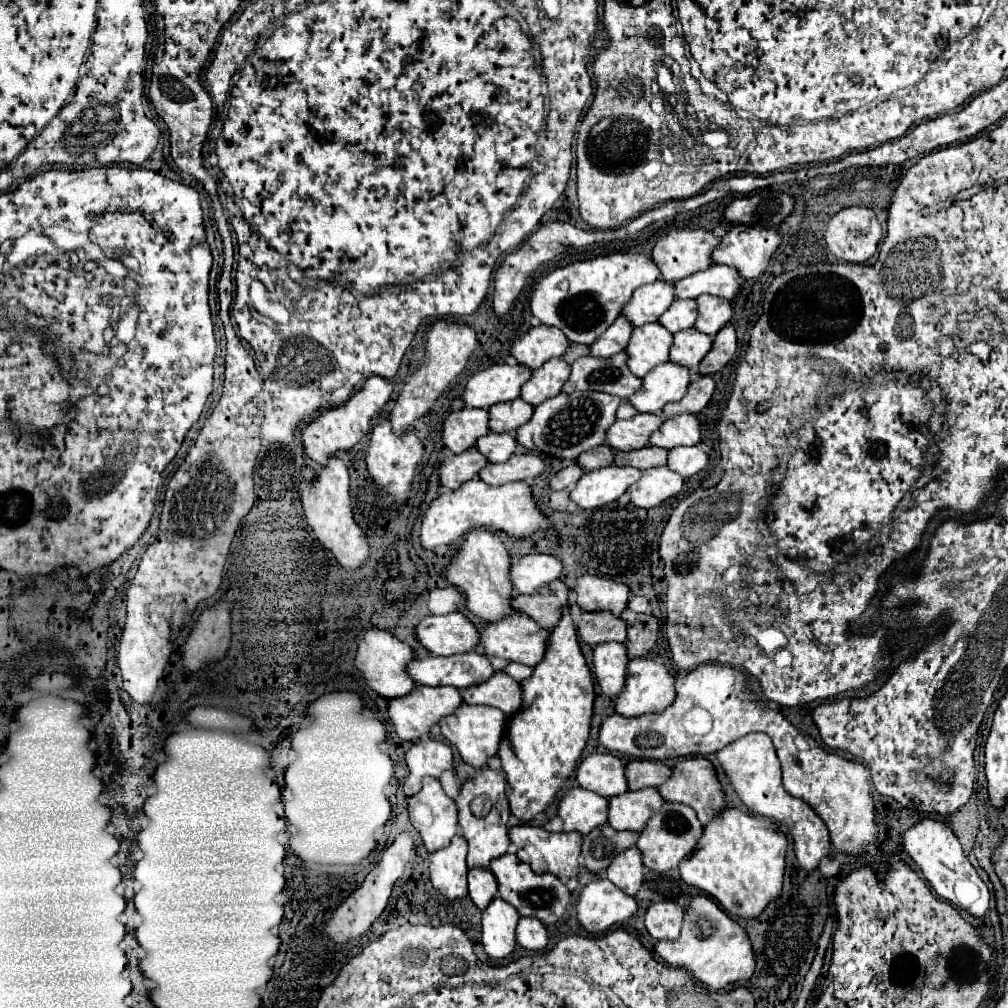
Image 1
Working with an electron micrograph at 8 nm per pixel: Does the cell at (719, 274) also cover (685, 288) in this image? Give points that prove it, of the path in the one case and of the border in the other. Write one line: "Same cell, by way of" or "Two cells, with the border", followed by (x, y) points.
Same cell, by way of (701, 283)

